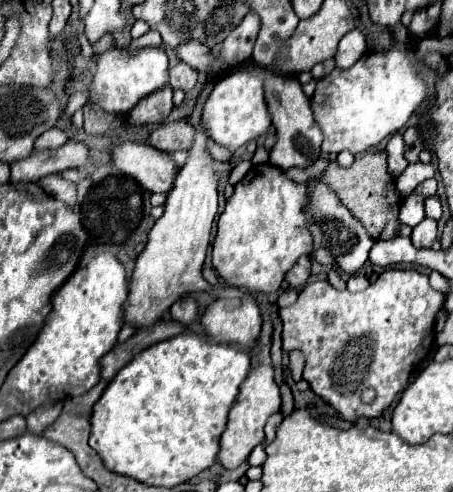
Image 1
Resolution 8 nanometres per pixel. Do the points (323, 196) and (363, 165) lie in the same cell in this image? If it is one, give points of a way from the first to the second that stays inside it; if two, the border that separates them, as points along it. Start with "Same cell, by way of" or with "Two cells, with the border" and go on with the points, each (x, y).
Two cells, with the border (308, 184), (324, 183), (328, 185), (336, 193), (340, 202), (347, 206), (348, 210), (355, 216), (355, 219), (358, 220)

